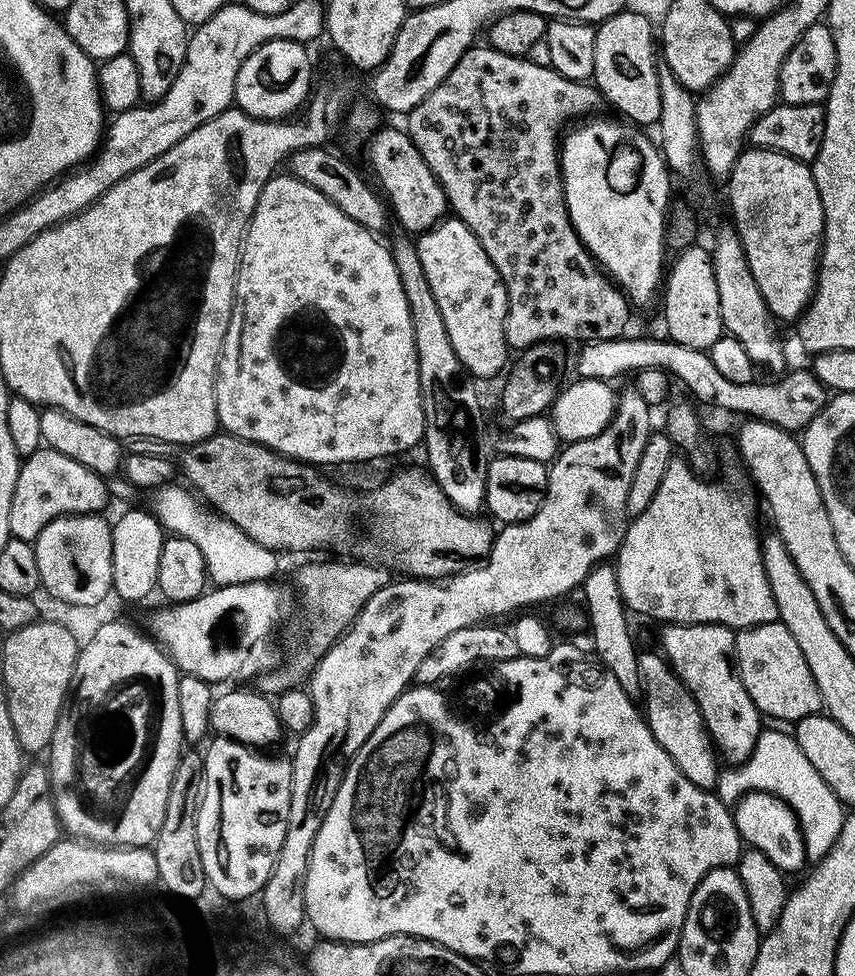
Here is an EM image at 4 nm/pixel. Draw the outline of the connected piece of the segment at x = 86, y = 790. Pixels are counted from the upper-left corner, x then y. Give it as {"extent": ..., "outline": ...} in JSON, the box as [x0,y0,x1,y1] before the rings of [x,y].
{"extent":[50,620,185,848],"outline":[[[108,620],[96,628],[96,633],[88,640],[88,645],[79,649],[72,681],[63,702],[58,718],[58,726],[54,726],[54,738],[50,745],[50,779],[52,794],[56,805],[56,816],[60,820],[61,829],[69,837],[87,842],[92,846],[110,848],[143,848],[151,845],[166,817],[167,798],[170,796],[171,783],[174,782],[175,768],[180,762],[182,749],[185,747],[184,731],[182,730],[182,714],[178,714],[178,682],[181,673],[171,656],[152,639],[147,631],[139,632],[132,624],[124,620]]]}

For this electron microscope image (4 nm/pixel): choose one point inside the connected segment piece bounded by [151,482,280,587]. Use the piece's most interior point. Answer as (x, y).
(232, 558)

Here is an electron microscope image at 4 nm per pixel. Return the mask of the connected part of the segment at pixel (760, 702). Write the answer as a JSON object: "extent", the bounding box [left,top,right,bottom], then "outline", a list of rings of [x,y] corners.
{"extent":[735,622,821,722],"outline":[[[777,622],[742,628],[735,633],[735,637],[735,666],[761,717],[773,716],[776,720],[795,722],[821,711],[814,674],[810,674],[810,666],[806,666],[802,649],[784,624]]]}

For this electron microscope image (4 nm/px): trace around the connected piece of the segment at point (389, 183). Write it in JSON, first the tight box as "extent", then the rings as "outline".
{"extent":[368,127,449,234],"outline":[[[381,127],[371,137],[372,145],[368,148],[368,160],[372,163],[372,172],[376,175],[379,191],[390,209],[391,215],[405,228],[405,233],[419,234],[428,232],[445,219],[449,211],[448,199],[438,182],[434,178],[434,170],[426,166],[426,158],[414,146],[414,142],[407,131],[396,128]]]}

